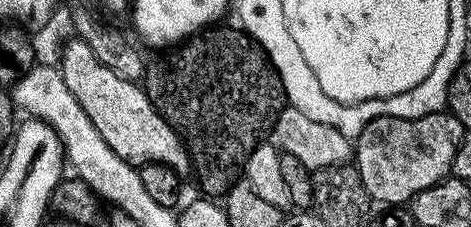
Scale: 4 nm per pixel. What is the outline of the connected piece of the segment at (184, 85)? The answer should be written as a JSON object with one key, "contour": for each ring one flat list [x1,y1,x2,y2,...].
{"contour":[[211,25,191,35,173,50,155,54,158,56,144,67,146,95,182,138,182,144,190,154,193,178,198,178,201,194,206,197,225,196,243,178,248,157,273,132,274,123,288,105,282,78,270,63,266,50,237,26,222,26]]}

